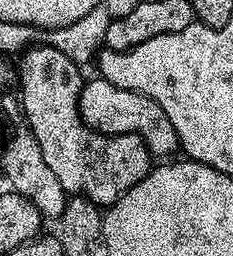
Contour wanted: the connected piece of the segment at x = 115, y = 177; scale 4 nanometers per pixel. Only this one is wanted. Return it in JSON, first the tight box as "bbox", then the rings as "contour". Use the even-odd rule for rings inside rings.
{"bbox":[18,44,154,207],"contour":[[[33,44],[23,50],[20,59],[20,65],[18,61],[18,85],[20,81],[18,105],[22,113],[24,109],[24,117],[28,120],[25,121],[27,128],[31,129],[34,139],[38,139],[38,147],[42,147],[42,159],[46,159],[46,164],[50,167],[50,171],[54,171],[58,183],[62,183],[62,187],[70,195],[86,197],[101,207],[113,205],[122,194],[130,191],[130,187],[137,185],[154,168],[152,152],[138,135],[99,133],[81,119],[78,99],[82,84],[82,76],[80,77],[82,69],[62,51],[48,45]]]}

